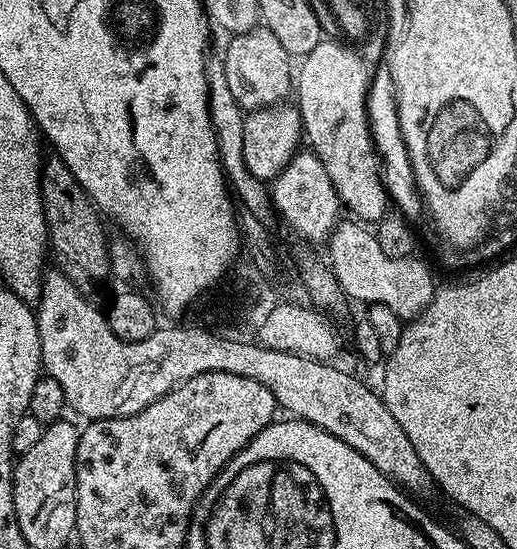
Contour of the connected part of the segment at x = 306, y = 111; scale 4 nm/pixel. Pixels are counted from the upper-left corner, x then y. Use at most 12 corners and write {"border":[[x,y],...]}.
{"border":[[324,40],[297,70],[306,145],[348,215],[389,210],[369,66]]}

